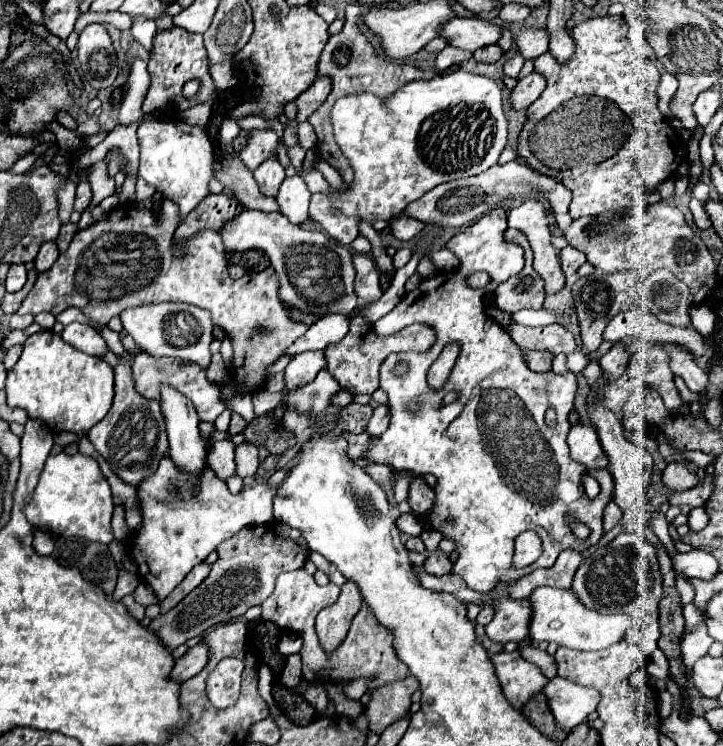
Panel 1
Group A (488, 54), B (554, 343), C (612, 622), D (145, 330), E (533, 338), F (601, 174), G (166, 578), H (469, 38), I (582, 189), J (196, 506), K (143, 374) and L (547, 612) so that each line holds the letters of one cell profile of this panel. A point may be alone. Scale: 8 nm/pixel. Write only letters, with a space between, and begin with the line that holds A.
A
B E
C L
D
F I
G J
H
K

